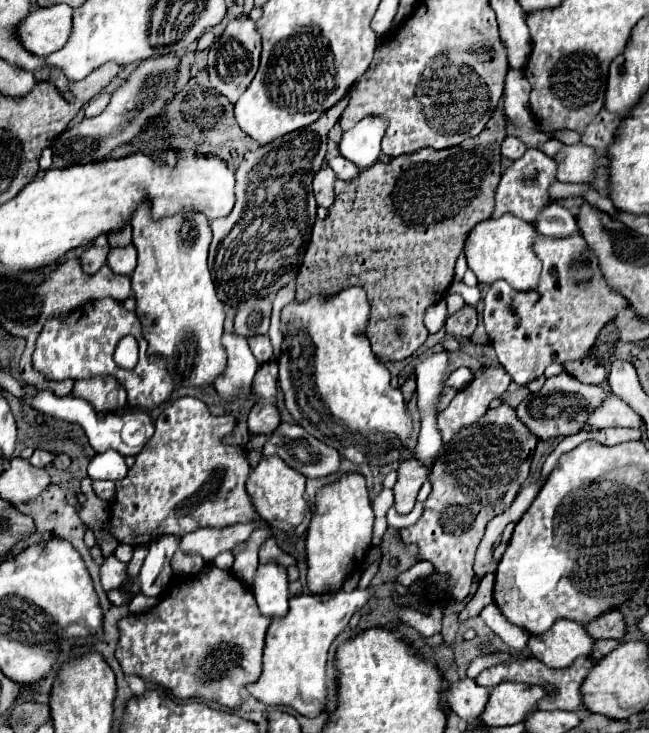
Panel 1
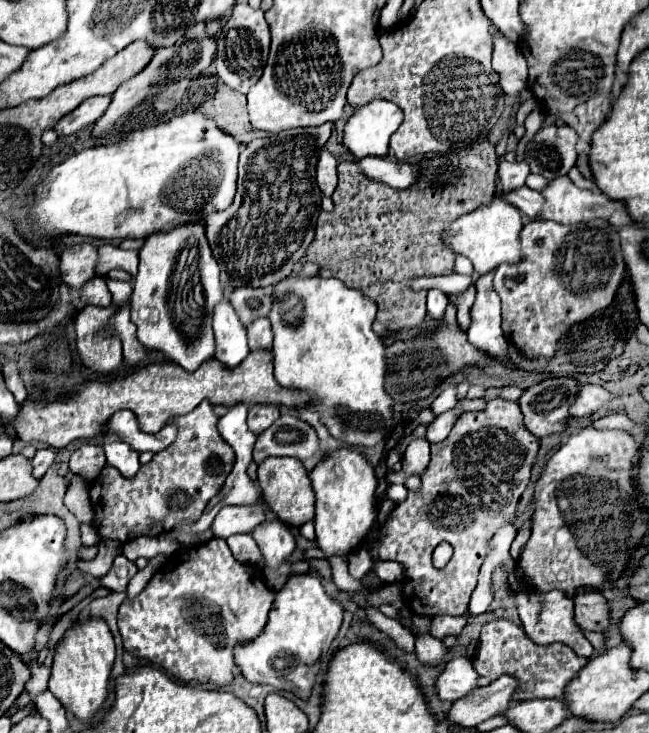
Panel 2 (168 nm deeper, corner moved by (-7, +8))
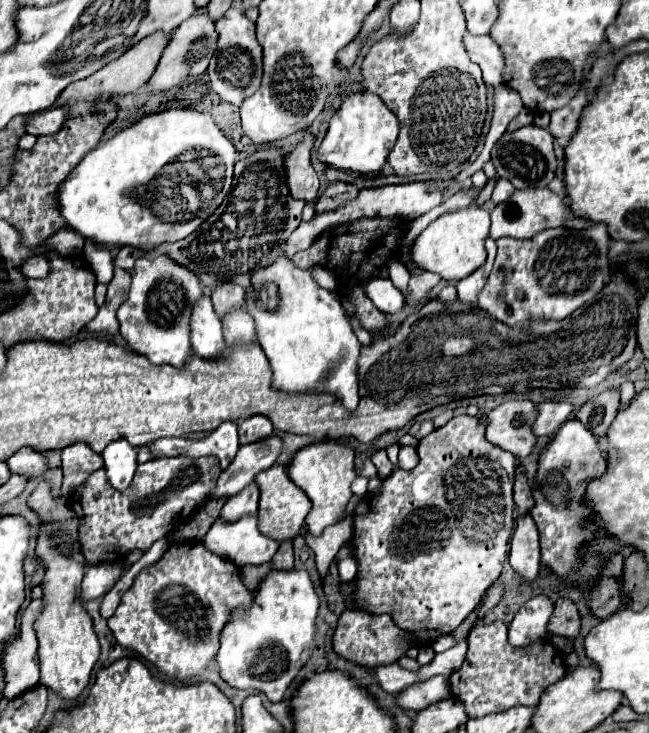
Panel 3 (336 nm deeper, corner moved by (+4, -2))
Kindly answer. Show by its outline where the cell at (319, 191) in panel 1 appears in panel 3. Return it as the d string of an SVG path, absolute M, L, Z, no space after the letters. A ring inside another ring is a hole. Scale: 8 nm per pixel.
M304 130L304 140L288 154L288 160L284 162L288 168L288 188L292 196L314 202L318 196L318 174L310 164L310 150L314 144L314 136Z

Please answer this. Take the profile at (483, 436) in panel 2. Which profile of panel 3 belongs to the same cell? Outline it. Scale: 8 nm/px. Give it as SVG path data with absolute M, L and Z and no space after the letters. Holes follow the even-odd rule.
M466 414L454 416L446 426L436 428L434 432L430 432L428 436L424 436L418 444L418 456L420 462L414 470L406 472L406 470L398 470L392 476L388 476L384 480L384 484L380 486L380 494L376 496L366 496L364 502L360 502L360 506L356 508L356 516L354 516L354 546L356 546L356 560L358 560L358 580L356 580L356 592L354 596L362 602L366 602L368 610L372 614L390 614L394 618L394 622L402 628L408 630L416 636L416 644L420 646L430 646L436 638L454 632L460 622L476 608L476 604L480 602L482 592L498 580L500 572L502 572L502 564L506 558L506 542L512 534L512 526L514 526L514 500L512 500L512 488L514 488L514 480L516 480L516 464L518 458L508 452L498 448L496 444L490 444L484 438L484 420L480 418L472 418Z

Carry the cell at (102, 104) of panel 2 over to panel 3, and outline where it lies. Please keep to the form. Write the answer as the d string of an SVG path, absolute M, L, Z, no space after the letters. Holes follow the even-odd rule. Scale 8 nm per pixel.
M66 106L64 108L48 108L44 112L38 112L34 114L30 120L28 120L28 126L26 126L26 132L28 134L34 134L34 136L48 136L48 134L56 134L60 132L60 128L72 118L70 112L66 112Z

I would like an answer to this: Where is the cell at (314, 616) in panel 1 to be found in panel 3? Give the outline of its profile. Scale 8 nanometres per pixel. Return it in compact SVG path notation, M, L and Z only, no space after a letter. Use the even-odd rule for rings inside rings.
M272 570L260 584L258 592L254 594L254 604L248 612L240 612L240 618L232 620L228 628L224 628L220 636L220 650L216 656L220 676L232 688L240 690L260 690L268 696L270 702L280 702L298 676L300 668L310 658L316 646L316 616L320 608L320 598L316 596L310 576L306 570Z

